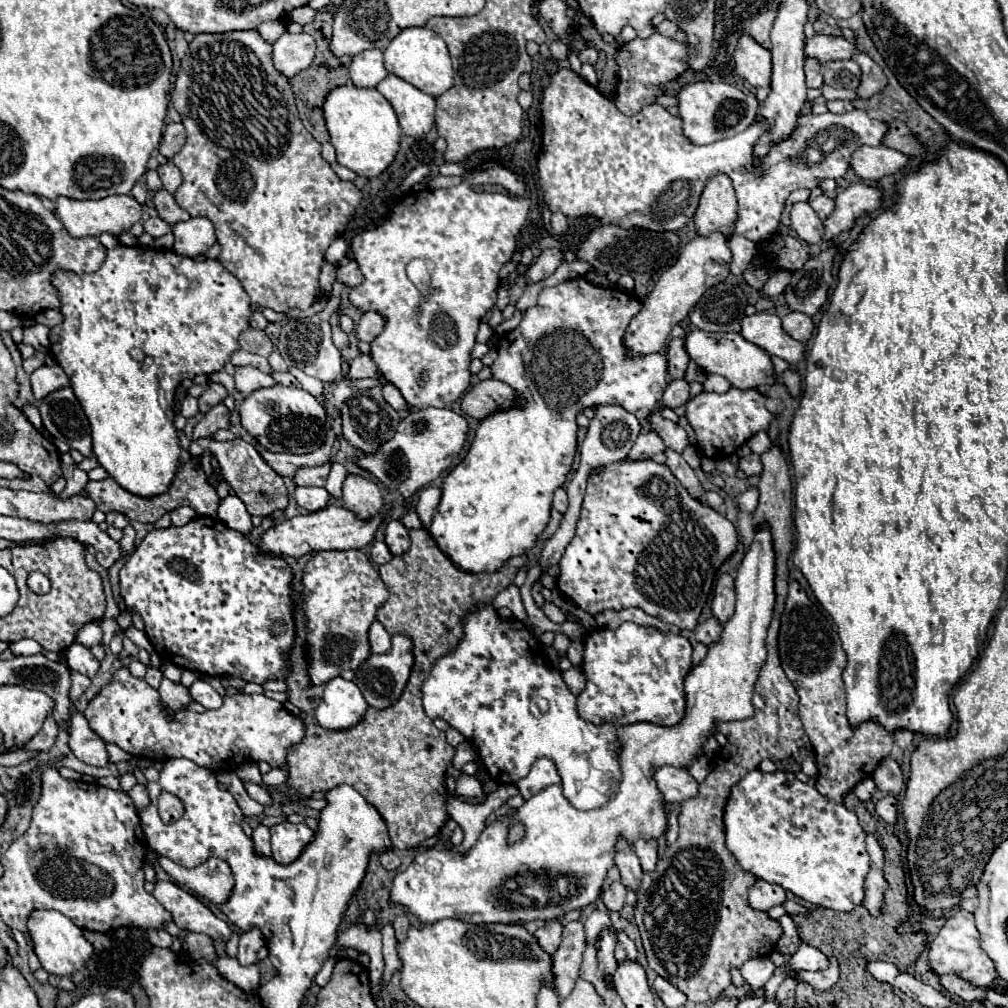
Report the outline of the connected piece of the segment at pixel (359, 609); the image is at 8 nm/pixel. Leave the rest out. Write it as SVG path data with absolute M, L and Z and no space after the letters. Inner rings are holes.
M361 550L317 552L305 566L305 614L311 646L309 674L313 684L323 684L341 670L355 670L369 654L367 630L377 608L389 598L379 572Z

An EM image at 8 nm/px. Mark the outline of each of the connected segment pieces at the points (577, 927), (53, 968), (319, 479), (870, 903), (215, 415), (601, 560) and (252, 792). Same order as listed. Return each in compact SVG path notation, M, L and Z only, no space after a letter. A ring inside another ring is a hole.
M569 922L563 926L563 942L561 948L553 954L553 968L555 974L555 994L559 1000L567 998L579 978L579 966L583 960L585 950L585 932L581 922Z
M33 910L27 920L27 930L33 940L35 954L49 974L55 976L69 976L77 972L87 958L93 954L93 946L83 938L83 930L75 926L67 916L59 914L57 910Z
M325 462L323 466L303 466L295 472L295 484L297 486L323 486L327 480L331 464Z
M867 834L867 854L871 858L871 870L865 878L865 900L863 906L877 916L883 906L883 892L887 888L887 882L883 878L883 848L879 846L877 838L873 834Z
M217 404L213 406L193 428L193 440L199 438L213 438L213 434L221 428L229 426L229 412L225 408L225 404Z
M621 460L593 472L587 480L577 534L559 560L557 590L591 616L601 614L603 610L635 606L677 630L695 630L697 618L719 576L719 568L735 554L735 550L735 526L709 504L691 498L687 488L665 464L653 460Z
M243 782L243 786L245 786L247 794L249 794L253 800L257 800L259 804L269 806L269 804L273 802L273 798L271 798L271 794L269 794L269 790L267 790L265 786L261 786L261 784L253 784L253 782Z

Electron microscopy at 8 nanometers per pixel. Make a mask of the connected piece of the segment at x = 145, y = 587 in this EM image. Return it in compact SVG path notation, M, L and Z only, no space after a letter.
M193 518L185 526L169 526L163 530L149 532L143 538L143 542L135 548L131 558L125 562L125 566L121 568L121 596L127 604L127 608L133 606L141 614L141 618L147 626L145 628L147 638L151 640L155 652L163 658L163 662L171 662L175 666L181 666L181 668L187 668L187 670L193 670L199 674L215 676L215 678L235 676L235 678L243 678L247 682L255 682L255 684L265 684L269 680L285 680L291 672L289 652L295 644L295 602L291 596L291 582L293 582L293 570L283 558L259 554L257 548L251 542L247 542L243 534L231 530L217 518Z

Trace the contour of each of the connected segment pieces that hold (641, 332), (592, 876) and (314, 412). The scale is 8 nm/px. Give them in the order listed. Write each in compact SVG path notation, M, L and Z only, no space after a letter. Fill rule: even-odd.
M713 232L709 236L697 236L689 240L681 248L677 262L669 270L662 271L653 292L643 300L643 310L631 320L625 332L627 350L635 356L665 350L665 344L671 338L671 328L679 324L683 318L687 318L689 310L703 296L705 290L723 282L729 276L729 262L731 250L727 234Z
M761 528L757 530L755 534L755 540L749 548L749 552L745 554L743 558L743 564L737 572L737 578L735 578L735 592L737 592L737 608L735 608L735 614L733 618L723 626L723 634L721 634L721 640L717 644L713 644L707 652L707 658L699 664L699 666L693 666L691 672L687 674L685 678L685 700L687 700L687 708L685 708L685 716L679 724L675 726L657 726L657 724L649 724L649 722L637 722L637 724L629 724L629 726L619 726L617 728L617 734L619 734L619 742L623 742L623 750L619 750L619 768L621 768L621 782L615 790L615 794L607 800L607 804L599 806L599 808L593 808L593 810L577 810L575 806L571 806L571 802L567 802L567 798L563 798L563 788L559 784L553 784L553 786L547 786L545 790L541 790L539 794L535 794L533 798L529 798L519 810L517 814L513 816L503 816L499 820L495 820L493 824L489 824L483 834L479 836L477 844L467 852L467 856L459 856L455 850L449 850L449 848L429 848L427 852L421 852L415 856L415 860L409 864L409 868L405 872L399 872L393 880L393 890L391 890L391 902L399 902L403 906L409 908L409 912L413 912L421 922L425 924L433 924L437 920L443 920L443 918L457 918L457 920L463 920L463 922L473 922L473 924L481 924L481 922L503 922L503 924L517 924L517 922L529 922L529 920L551 920L551 918L559 918L561 914L569 912L569 910L579 910L579 908L585 908L589 906L599 894L601 894L601 884L603 884L603 878L605 878L605 872L613 866L613 846L615 846L615 840L619 836L623 836L625 840L629 842L635 842L637 838L659 838L661 832L667 830L667 814L663 812L663 798L653 782L653 770L657 766L663 766L663 764L669 764L669 766L675 766L675 768L687 768L695 758L697 754L701 752L705 740L711 736L711 730L715 728L715 722L723 722L723 720L743 720L743 718L749 718L753 714L753 706L751 706L751 692L753 692L753 684L757 680L757 672L759 668L763 666L765 662L765 656L767 656L767 650L765 650L765 636L767 636L767 628L769 628L769 622L771 622L771 616L773 616L773 604L775 604L775 590L773 590L773 578L775 578L775 554L773 554L773 542L771 542L771 534L767 528ZM513 820L521 820L525 824L525 838L523 842L519 844L509 844L507 842L507 830L509 830L509 824Z
M275 384L271 388L259 388L251 392L239 406L241 424L245 430L267 450L271 452L291 452L291 454L307 454L317 450L325 442L325 424L327 414L319 404L303 388L287 388Z

